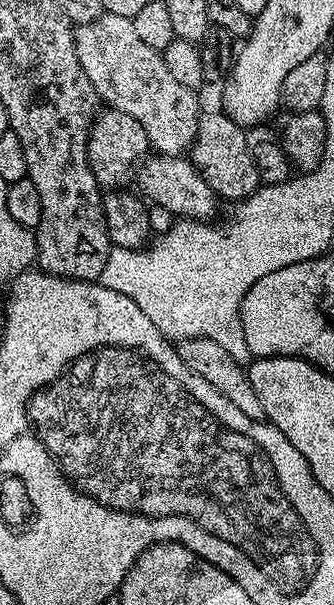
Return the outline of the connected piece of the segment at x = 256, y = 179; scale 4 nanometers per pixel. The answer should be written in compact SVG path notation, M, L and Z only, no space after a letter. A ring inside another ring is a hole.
M222 110L205 111L201 115L200 125L196 131L196 142L190 149L190 159L221 201L242 201L247 196L255 194L256 189L261 187L258 166L254 166L254 144L253 141L248 141L248 136L244 132L247 131Z

